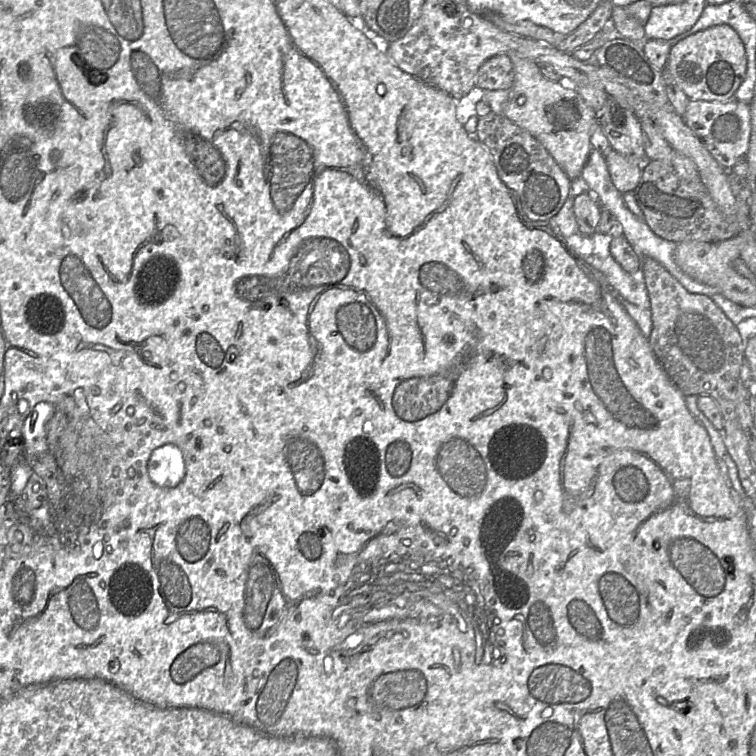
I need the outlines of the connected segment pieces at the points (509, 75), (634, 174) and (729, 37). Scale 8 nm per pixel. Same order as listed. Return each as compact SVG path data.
M497 55L487 60L479 69L475 86L483 90L507 90L514 83L514 66L508 55Z
M616 151L606 157L611 180L620 193L633 192L639 184L644 168Z
M727 24L699 31L671 46L666 68L690 101L728 101L745 79L747 57L737 32Z

